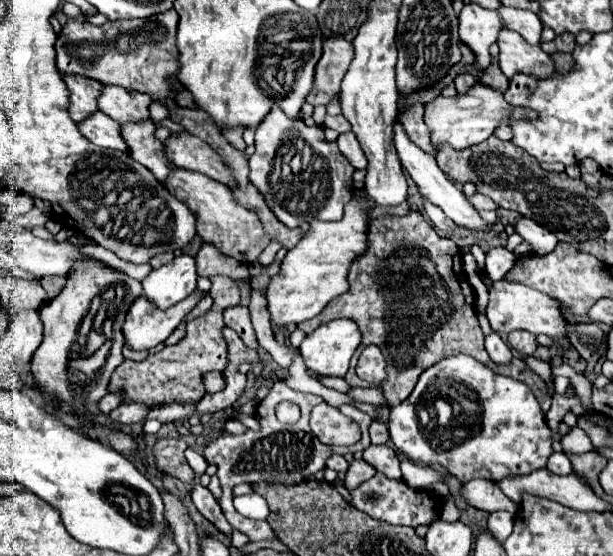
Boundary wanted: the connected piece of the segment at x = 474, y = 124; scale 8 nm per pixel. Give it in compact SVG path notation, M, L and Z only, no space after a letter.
M477 83L469 93L455 95L455 97L435 97L425 105L423 121L431 133L431 143L439 151L439 147L449 145L455 151L467 149L469 145L477 145L485 141L489 135L493 135L493 129L499 123L507 123L511 119L521 117L537 117L537 113L529 113L525 109L513 109L505 99L501 91L495 91L483 83Z

